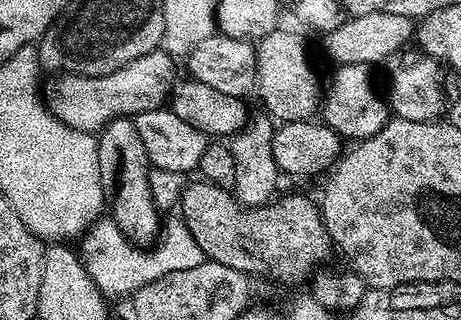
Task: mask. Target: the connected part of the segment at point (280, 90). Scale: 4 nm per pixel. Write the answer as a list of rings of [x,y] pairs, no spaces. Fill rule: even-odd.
[[[275,28],[270,34],[256,43],[257,52],[257,85],[255,87],[256,97],[261,97],[261,102],[270,110],[268,113],[274,119],[286,122],[304,122],[312,119],[313,114],[318,113],[319,103],[323,98],[323,89],[317,83],[317,74],[313,71],[313,62],[309,59],[309,46],[305,43],[305,38],[301,34],[296,34],[293,30],[281,30]]]

